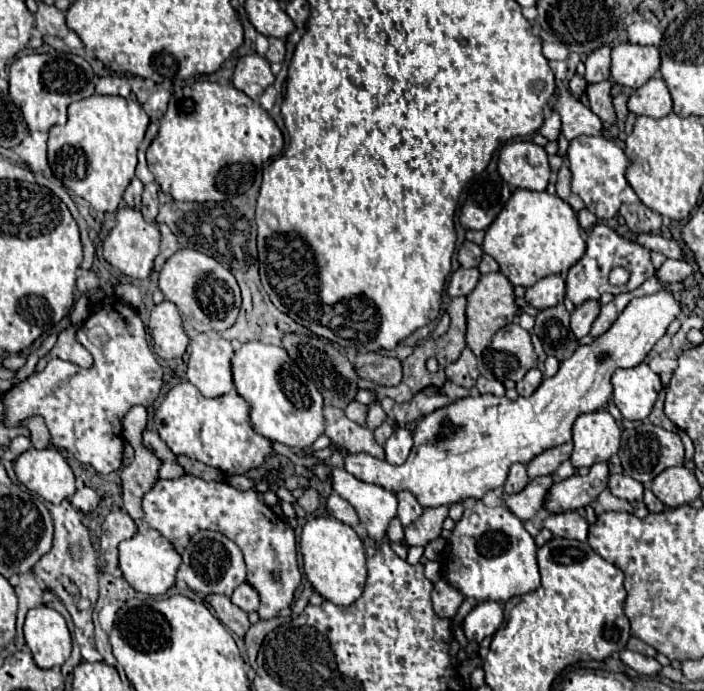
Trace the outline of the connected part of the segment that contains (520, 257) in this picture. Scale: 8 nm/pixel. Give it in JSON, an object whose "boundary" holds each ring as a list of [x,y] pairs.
{"boundary":[[[514,190],[504,210],[486,230],[482,250],[490,254],[512,286],[534,286],[548,274],[566,274],[586,252],[578,216],[562,198],[534,190]]]}

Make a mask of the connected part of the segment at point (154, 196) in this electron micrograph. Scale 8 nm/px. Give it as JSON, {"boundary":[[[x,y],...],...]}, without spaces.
{"boundary":[[[150,182],[144,186],[144,194],[142,194],[142,216],[146,218],[146,222],[156,224],[156,214],[158,214],[158,184]]]}

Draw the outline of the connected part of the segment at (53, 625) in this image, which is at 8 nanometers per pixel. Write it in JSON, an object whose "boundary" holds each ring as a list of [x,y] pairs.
{"boundary":[[[48,606],[28,610],[24,622],[26,644],[40,668],[62,666],[72,652],[72,638],[60,612]]]}

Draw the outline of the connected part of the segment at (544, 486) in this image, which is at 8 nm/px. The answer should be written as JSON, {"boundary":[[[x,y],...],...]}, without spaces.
{"boundary":[[[538,476],[522,492],[504,494],[504,502],[520,520],[530,520],[540,510],[544,510],[552,484],[554,484],[552,476]]]}

